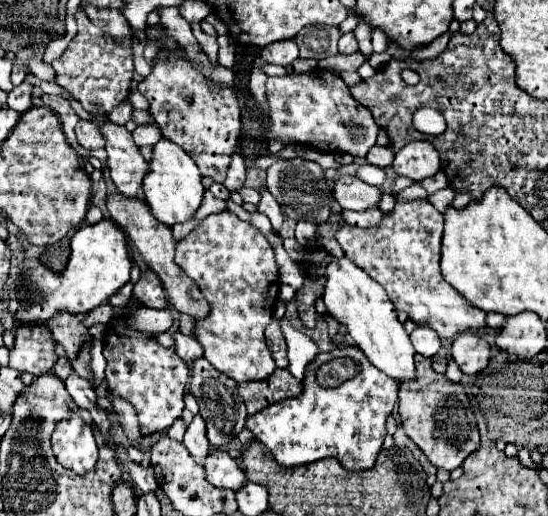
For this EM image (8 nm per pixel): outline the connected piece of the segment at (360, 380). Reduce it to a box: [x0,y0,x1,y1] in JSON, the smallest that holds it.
[246,348,398,472]

